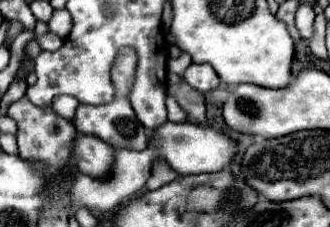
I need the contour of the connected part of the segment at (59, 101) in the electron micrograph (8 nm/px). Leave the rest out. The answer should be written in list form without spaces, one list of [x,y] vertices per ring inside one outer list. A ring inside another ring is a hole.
[[[58,96],[58,98],[54,98],[54,102],[52,102],[52,110],[54,110],[58,116],[66,118],[66,120],[72,120],[72,118],[74,118],[76,106],[78,106],[78,100],[76,100],[74,96]]]

